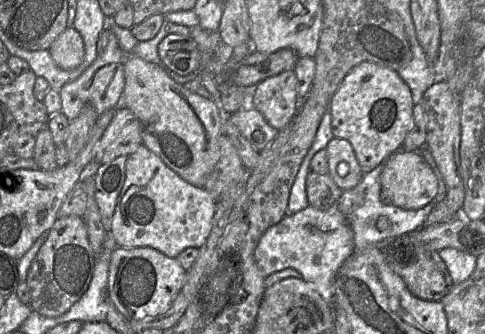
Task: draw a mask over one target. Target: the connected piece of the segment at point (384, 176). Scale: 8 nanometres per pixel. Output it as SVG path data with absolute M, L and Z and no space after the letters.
M398 151L389 159L380 175L383 197L389 199L389 204L404 210L418 210L427 204L434 203L439 183L438 179L422 157L420 152Z

